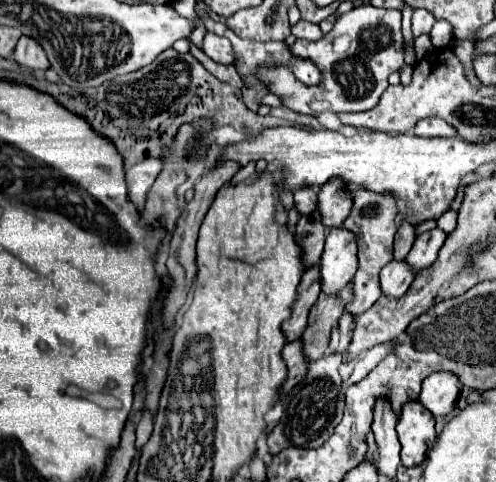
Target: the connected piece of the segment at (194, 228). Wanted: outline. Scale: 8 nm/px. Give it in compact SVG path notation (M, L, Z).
M222 161L220 165L214 163L206 173L204 177L200 177L200 181L196 181L196 189L194 189L194 195L192 199L188 201L188 205L184 207L184 213L180 215L180 221L176 221L176 229L172 233L172 241L170 241L170 257L166 261L166 267L168 267L168 273L170 277L174 279L174 287L170 289L168 293L168 299L164 303L164 323L166 327L172 327L174 325L174 317L178 315L178 311L184 307L186 303L186 295L188 295L188 289L192 285L192 277L196 275L196 265L194 265L194 259L196 259L196 239L198 239L198 227L214 199L214 195L218 193L218 189L228 183L236 173L238 173L240 165L236 165L236 161Z

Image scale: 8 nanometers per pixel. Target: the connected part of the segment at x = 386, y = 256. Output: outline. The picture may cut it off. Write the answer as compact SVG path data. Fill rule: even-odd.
M356 189L354 193L354 207L348 219L344 221L344 227L354 231L358 235L358 259L360 267L354 275L354 301L346 305L346 311L364 313L370 309L382 295L380 289L380 269L392 261L392 249L394 249L394 235L396 235L396 221L400 219L400 205L388 197L388 193L368 193L368 189Z

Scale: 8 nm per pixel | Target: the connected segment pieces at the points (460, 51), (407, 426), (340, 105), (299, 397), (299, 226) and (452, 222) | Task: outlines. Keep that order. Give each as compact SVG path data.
M455 39L452 43L452 51L463 63L466 71L468 80L475 86L480 85L480 81L477 78L474 67L473 67L473 54L474 54L474 43L470 40L459 40Z
M410 401L402 407L396 431L402 443L402 465L420 465L426 459L426 453L430 451L436 437L434 415L428 413L420 401Z
M360 5L354 7L350 13L342 15L334 29L330 33L326 33L320 41L296 41L292 45L292 53L304 59L314 61L322 73L324 79L320 85L302 85L296 81L296 77L292 77L292 73L288 73L286 67L274 67L274 69L264 69L262 77L268 83L270 91L280 95L284 99L284 105L290 107L292 111L298 113L306 113L306 115L320 115L322 111L332 111L332 113L346 113L346 111L368 111L372 107L376 107L380 95L386 91L388 87L388 75L402 69L404 65L404 41L402 41L402 31L400 31L400 21L402 21L402 13L396 9L378 9L368 5Z
M328 353L326 357L312 361L306 377L282 399L284 417L268 435L268 447L272 455L280 453L286 447L320 447L334 433L336 425L342 421L344 411L344 389L340 383L342 379L338 375L340 363L342 353Z
M316 209L312 217L314 219L308 219L308 215L302 215L300 221L296 223L296 241L300 241L304 249L306 267L320 261L320 253L324 249L324 237L326 237L324 223L320 223L320 211Z
M448 209L448 213L444 213L444 215L438 219L438 227L444 229L446 233L450 233L450 231L456 227L456 211L454 211L454 209Z

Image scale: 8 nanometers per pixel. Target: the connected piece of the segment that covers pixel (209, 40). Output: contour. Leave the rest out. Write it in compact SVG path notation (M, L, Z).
M206 31L204 41L202 41L202 51L214 59L216 63L224 63L224 65L232 65L234 63L234 53L232 53L232 45L228 39Z

